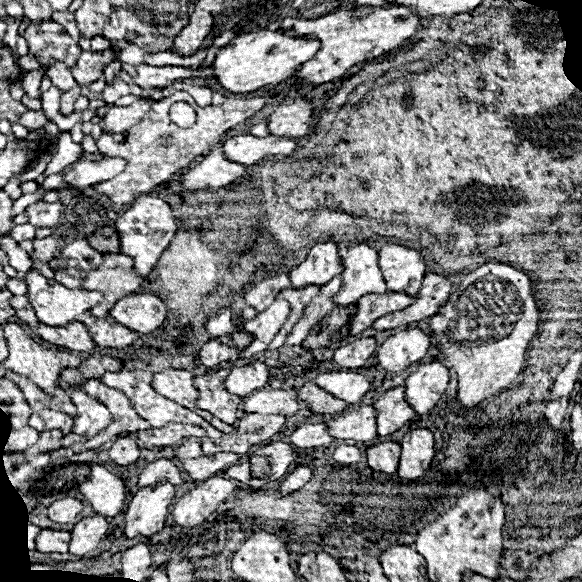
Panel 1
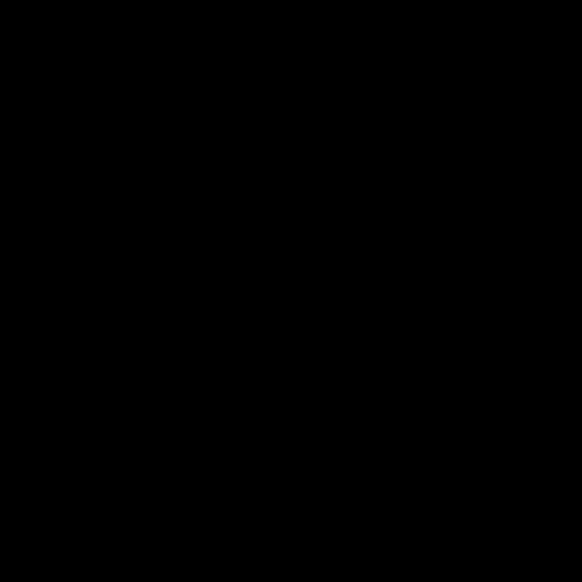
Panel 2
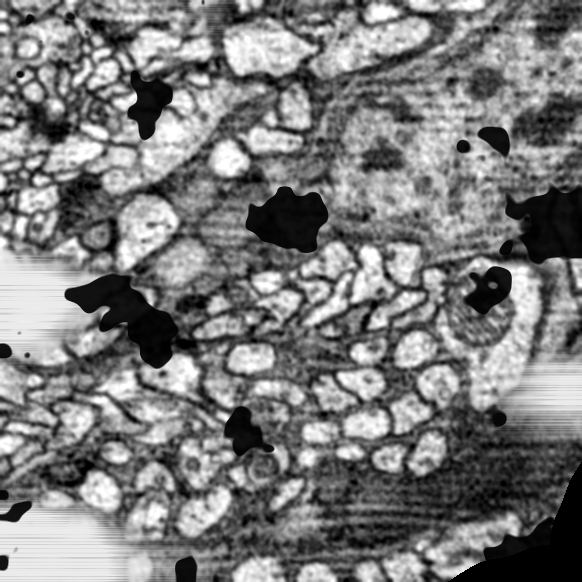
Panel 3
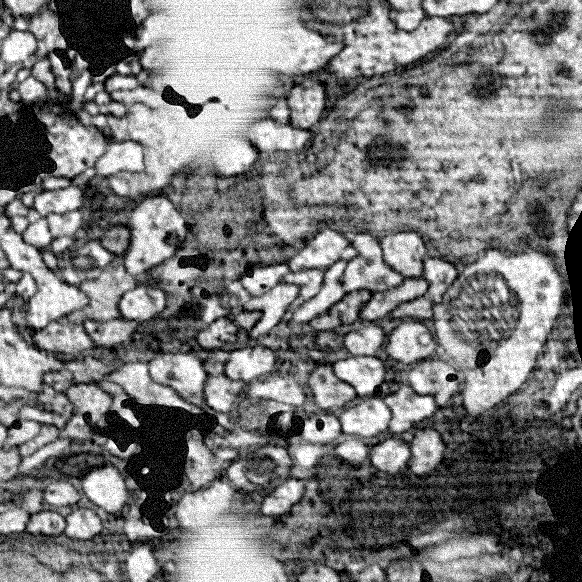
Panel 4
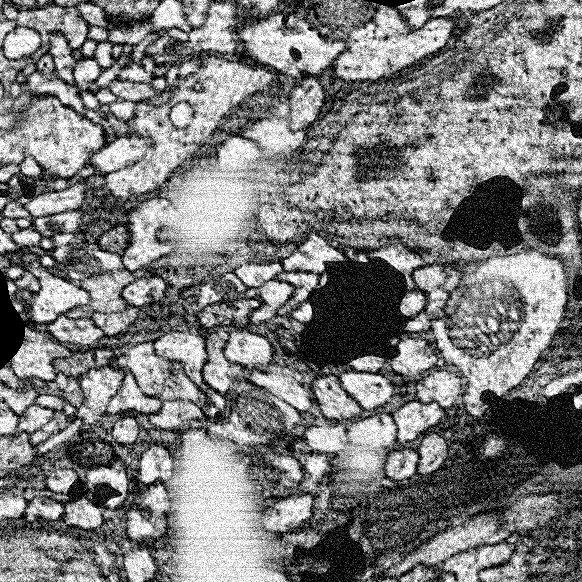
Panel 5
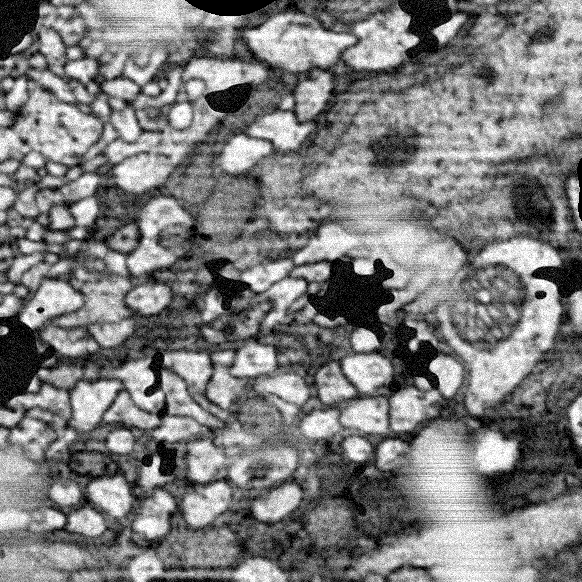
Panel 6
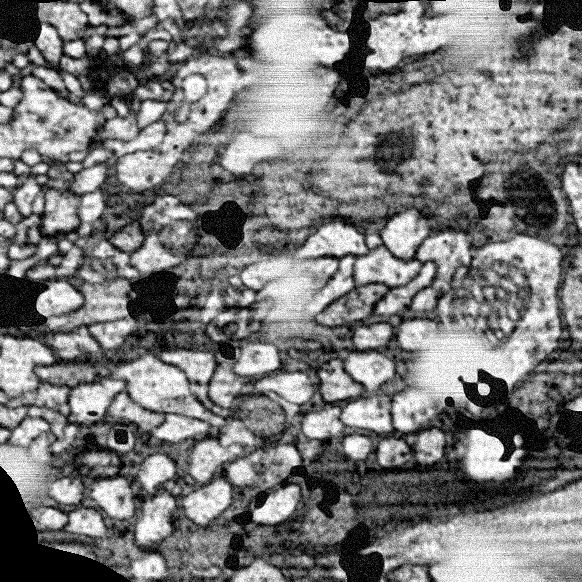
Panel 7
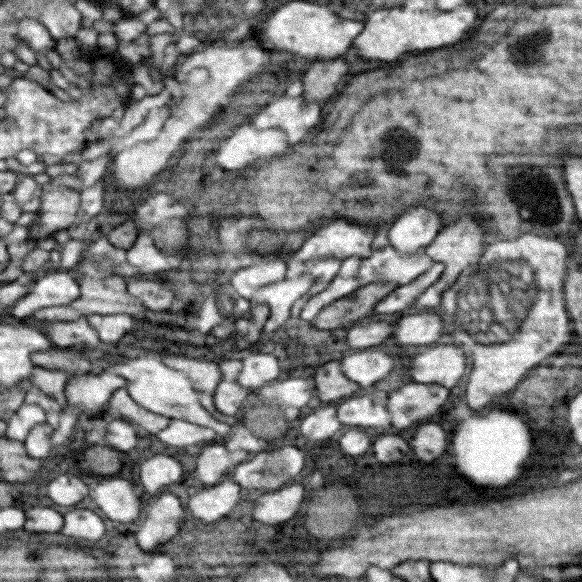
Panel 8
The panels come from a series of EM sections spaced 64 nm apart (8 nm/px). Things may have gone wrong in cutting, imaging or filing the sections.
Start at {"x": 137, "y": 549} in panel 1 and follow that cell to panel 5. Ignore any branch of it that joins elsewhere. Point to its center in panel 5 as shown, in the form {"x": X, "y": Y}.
{"x": 140, "y": 566}

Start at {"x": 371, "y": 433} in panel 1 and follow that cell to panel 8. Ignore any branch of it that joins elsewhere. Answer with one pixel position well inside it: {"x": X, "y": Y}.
{"x": 371, "y": 410}

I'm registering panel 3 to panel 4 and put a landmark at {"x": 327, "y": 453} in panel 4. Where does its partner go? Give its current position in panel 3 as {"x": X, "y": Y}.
{"x": 327, "y": 454}

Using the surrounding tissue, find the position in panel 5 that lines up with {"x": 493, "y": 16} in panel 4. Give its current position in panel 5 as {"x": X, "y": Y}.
{"x": 492, "y": 18}

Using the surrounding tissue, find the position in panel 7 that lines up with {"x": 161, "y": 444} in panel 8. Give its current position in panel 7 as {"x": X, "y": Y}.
{"x": 158, "y": 441}

